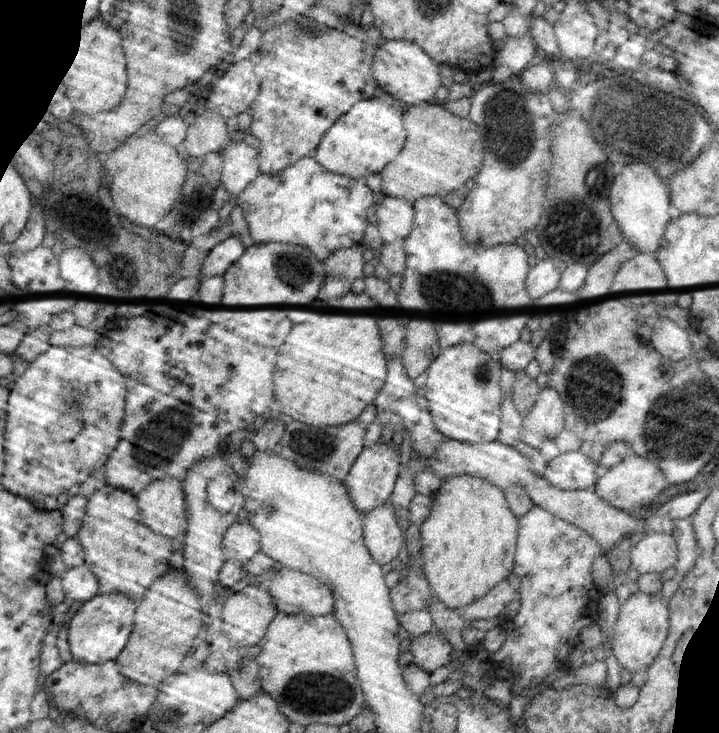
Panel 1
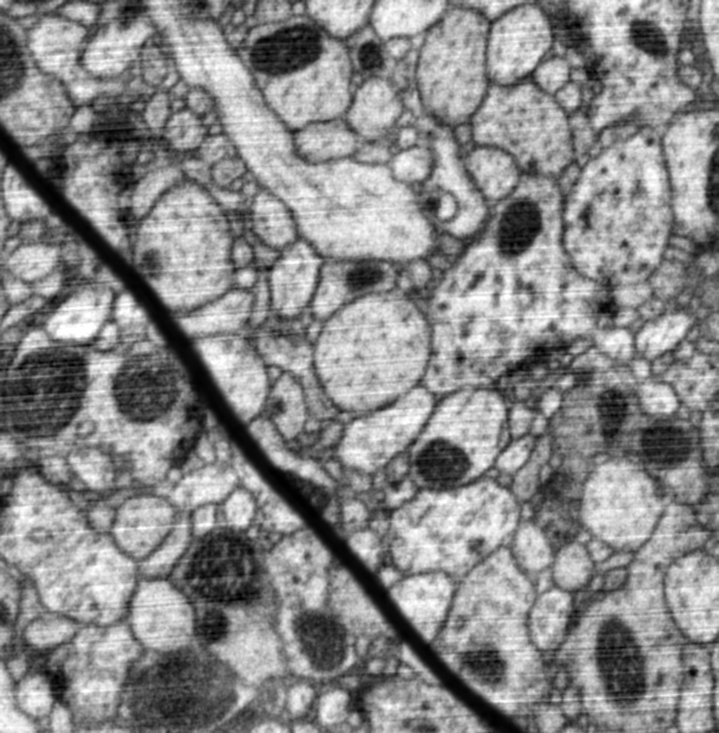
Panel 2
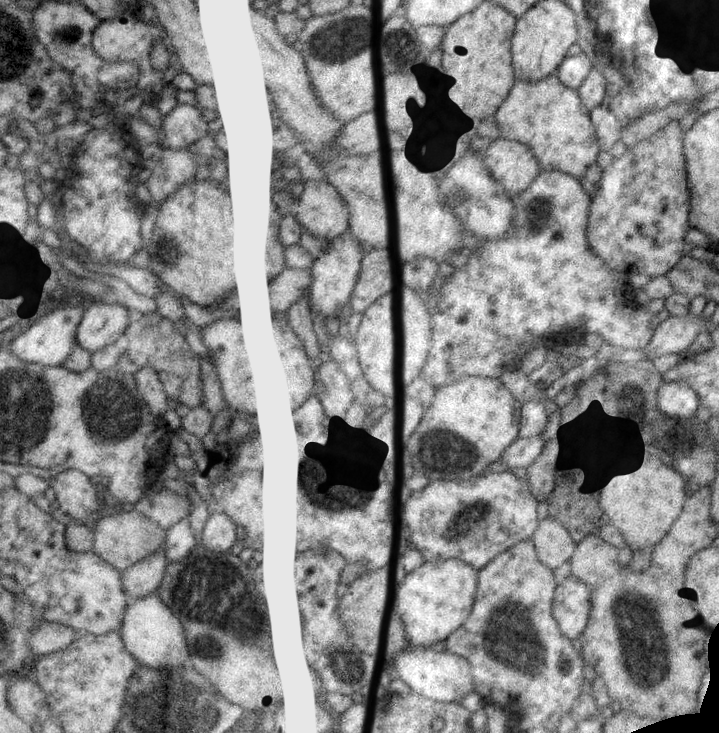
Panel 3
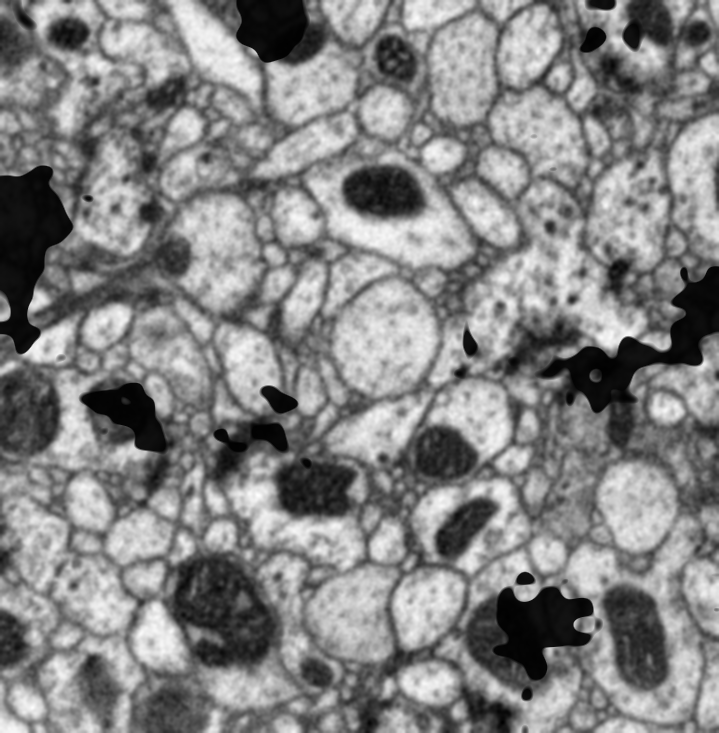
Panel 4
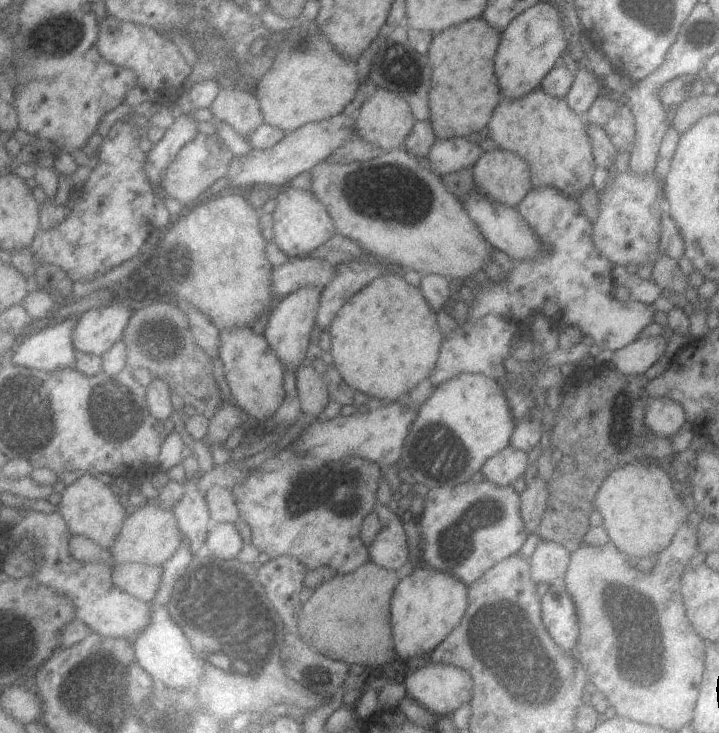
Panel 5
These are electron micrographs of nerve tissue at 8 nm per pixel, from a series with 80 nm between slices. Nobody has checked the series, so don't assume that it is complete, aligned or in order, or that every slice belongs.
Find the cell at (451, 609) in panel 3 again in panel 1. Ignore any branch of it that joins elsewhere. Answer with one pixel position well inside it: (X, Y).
(363, 141)

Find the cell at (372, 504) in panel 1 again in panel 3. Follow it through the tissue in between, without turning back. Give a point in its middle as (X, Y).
(337, 269)

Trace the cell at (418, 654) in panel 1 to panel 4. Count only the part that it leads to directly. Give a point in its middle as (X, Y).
(188, 127)

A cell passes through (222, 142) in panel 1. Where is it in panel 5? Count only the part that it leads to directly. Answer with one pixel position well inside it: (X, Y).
(638, 649)

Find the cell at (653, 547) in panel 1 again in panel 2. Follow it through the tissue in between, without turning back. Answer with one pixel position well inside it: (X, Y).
(31, 262)

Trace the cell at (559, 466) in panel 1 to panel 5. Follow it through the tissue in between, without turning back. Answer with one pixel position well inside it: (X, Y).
(98, 331)

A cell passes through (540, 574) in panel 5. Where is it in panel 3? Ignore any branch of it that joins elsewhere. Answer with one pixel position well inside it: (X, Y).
(553, 546)

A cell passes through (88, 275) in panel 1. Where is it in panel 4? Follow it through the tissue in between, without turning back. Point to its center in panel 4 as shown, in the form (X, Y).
(665, 410)

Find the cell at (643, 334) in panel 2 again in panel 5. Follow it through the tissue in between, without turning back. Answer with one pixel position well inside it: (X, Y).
(635, 359)

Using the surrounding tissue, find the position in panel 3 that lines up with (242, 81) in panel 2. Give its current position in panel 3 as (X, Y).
(295, 69)

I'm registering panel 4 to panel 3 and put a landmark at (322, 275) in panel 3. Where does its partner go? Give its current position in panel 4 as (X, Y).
(296, 276)

